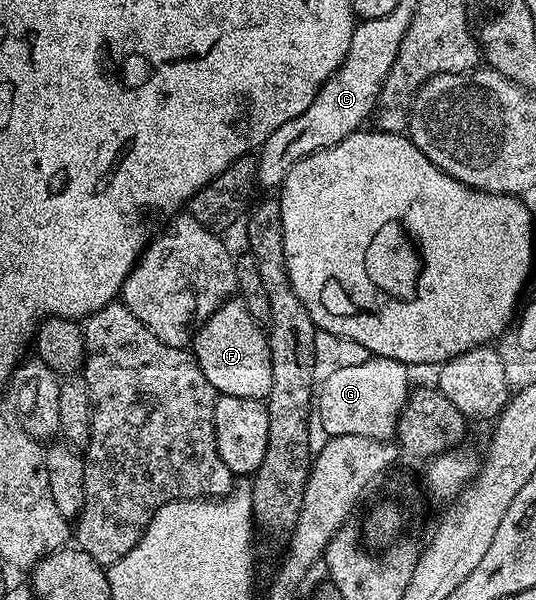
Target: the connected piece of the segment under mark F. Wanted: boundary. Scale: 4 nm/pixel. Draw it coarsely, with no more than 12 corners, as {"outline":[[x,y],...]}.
{"outline":[[240,297],[196,328],[218,395],[268,399],[271,349]]}

